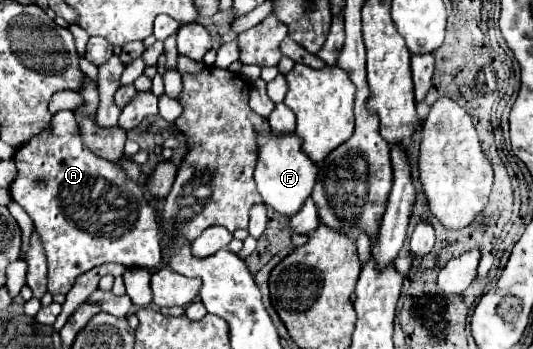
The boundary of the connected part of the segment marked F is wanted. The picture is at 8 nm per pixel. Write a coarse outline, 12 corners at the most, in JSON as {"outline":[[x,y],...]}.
{"outline":[[295,133],[257,137],[255,183],[277,213],[295,215],[317,165]]}

